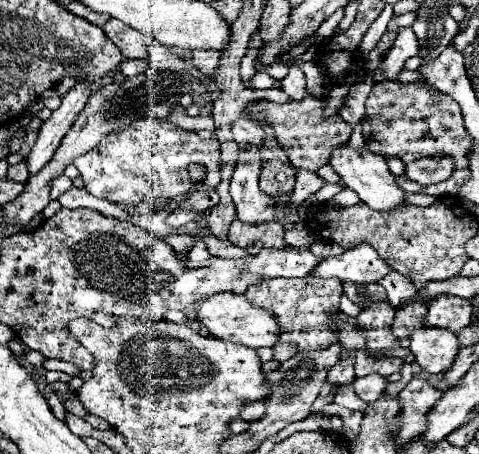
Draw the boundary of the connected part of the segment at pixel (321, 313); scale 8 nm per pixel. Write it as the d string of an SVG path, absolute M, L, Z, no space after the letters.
M308 276L306 280L262 280L262 284L254 284L246 290L246 298L258 308L272 308L280 336L278 342L294 344L296 350L324 350L338 342L338 330L330 326L330 316L342 316L338 310L338 302L342 298L342 282L338 278L316 278Z

